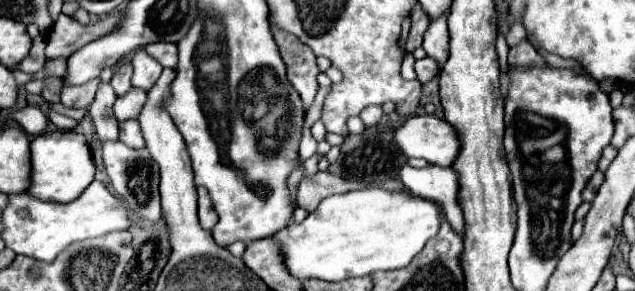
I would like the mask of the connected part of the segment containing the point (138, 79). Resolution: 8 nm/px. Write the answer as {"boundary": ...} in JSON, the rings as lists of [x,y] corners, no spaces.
{"boundary":[[[144,49],[134,53],[132,65],[134,65],[132,85],[138,89],[144,89],[144,91],[150,91],[162,73],[162,65],[158,61],[154,61]]]}

